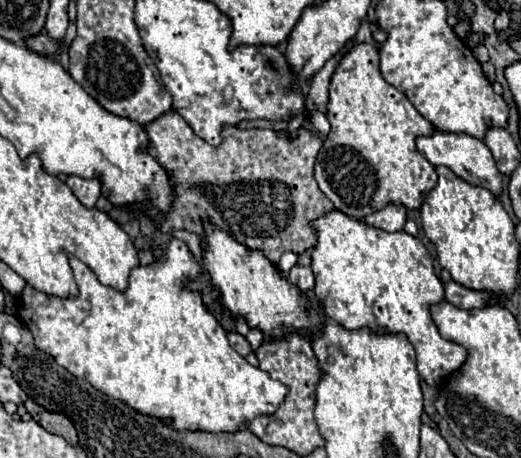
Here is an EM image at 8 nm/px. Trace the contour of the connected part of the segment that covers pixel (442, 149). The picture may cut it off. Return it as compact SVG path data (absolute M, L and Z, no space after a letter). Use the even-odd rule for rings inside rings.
M439 130L433 132L433 136L429 138L417 138L417 150L433 164L433 166L447 166L453 170L455 176L459 176L461 180L473 184L473 186L481 186L485 190L489 190L495 198L501 196L503 192L503 184L501 184L501 174L497 170L497 164L489 152L489 148L485 146L485 142L465 136L465 134L443 134Z

